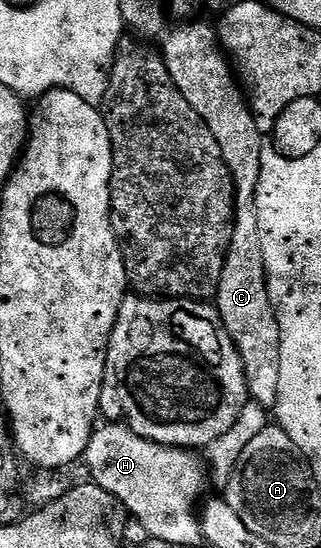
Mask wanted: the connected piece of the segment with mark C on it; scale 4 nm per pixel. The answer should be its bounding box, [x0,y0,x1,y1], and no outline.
[159,22,279,410]

